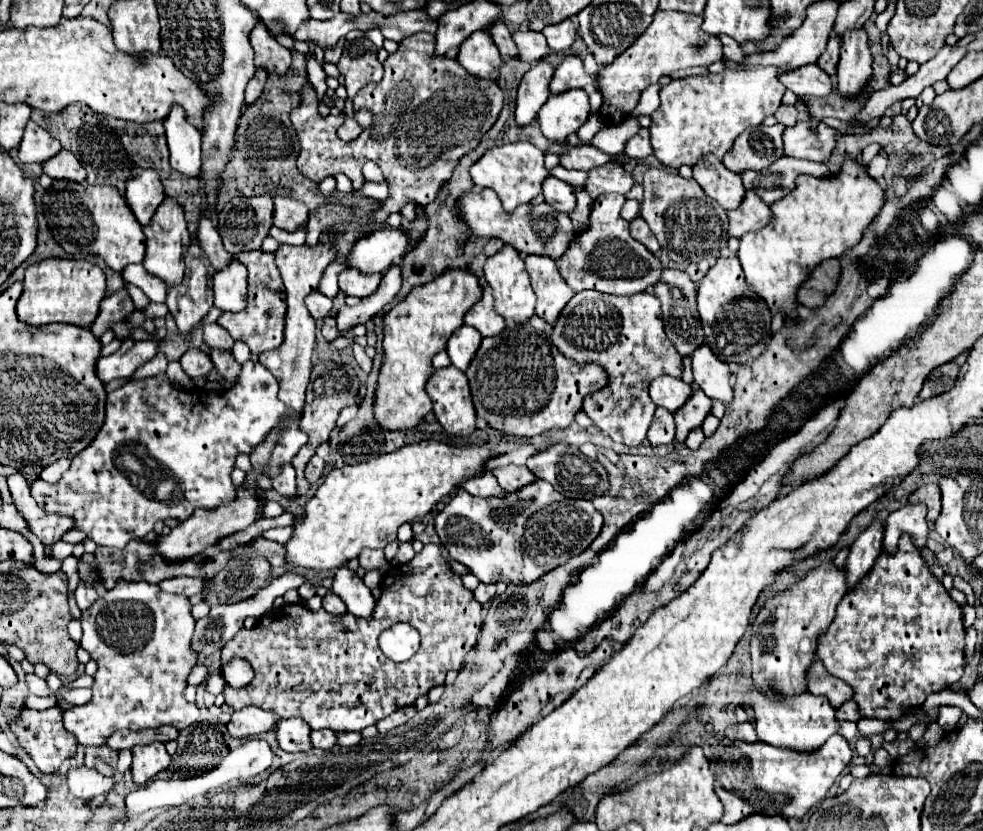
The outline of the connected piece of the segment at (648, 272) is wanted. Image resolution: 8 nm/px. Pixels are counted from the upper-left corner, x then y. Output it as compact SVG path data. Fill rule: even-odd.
M606 194L598 198L592 206L588 230L578 234L572 240L566 256L562 256L560 274L574 292L598 290L616 296L632 296L646 292L662 280L660 260L644 244L630 236L628 222L620 216L624 200L626 198L622 194Z

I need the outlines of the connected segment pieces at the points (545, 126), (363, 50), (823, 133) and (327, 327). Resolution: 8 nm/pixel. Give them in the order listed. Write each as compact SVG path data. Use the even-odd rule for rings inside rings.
M570 90L552 94L538 112L542 134L552 142L564 142L568 134L576 132L590 116L590 102L584 90Z
M358 38L344 44L342 58L336 66L346 80L348 98L354 98L366 84L382 80L382 64L378 62L376 52L378 48L368 38Z
M806 120L798 122L794 128L786 128L784 132L784 154L794 158L806 158L824 162L830 158L832 150L836 148L838 136L844 136L848 132L836 130L826 126L824 122Z
M332 316L324 318L324 324L322 324L322 336L324 336L328 342L332 342L332 340L338 338L338 330L336 330L336 324L334 324L334 318L332 318Z

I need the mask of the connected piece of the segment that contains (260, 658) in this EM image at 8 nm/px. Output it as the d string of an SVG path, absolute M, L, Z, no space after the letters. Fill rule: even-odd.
M426 544L420 554L416 554L406 564L396 564L390 572L384 574L380 584L382 596L376 604L374 618L362 620L350 614L334 616L326 610L310 610L302 604L282 604L266 612L266 616L258 618L252 630L238 632L224 648L222 648L222 664L230 658L244 658L252 664L256 676L252 684L242 690L234 690L230 686L224 688L226 704L234 710L246 706L258 706L262 710L270 710L280 718L300 716L304 718L312 730L330 728L334 732L354 730L360 732L370 724L390 716L394 710L414 704L420 694L426 694L430 688L444 684L446 674L450 670L460 670L466 654L474 648L480 626L482 626L482 604L474 598L470 590L462 586L460 576L450 568L448 558L436 544ZM396 622L408 622L420 632L420 650L408 662L388 660L378 648L378 634L390 628Z

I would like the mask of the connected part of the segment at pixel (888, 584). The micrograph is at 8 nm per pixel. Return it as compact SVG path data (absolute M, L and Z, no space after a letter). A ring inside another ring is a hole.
M902 536L900 538L900 544L898 544L898 552L894 556L890 554L882 554L876 564L874 564L874 572L870 572L870 576L866 576L866 580L862 580L862 584L858 584L858 588L854 588L854 592L848 592L842 602L838 604L836 608L836 618L834 622L830 624L830 628L826 630L826 636L820 640L820 646L818 646L818 658L824 662L826 670L848 682L852 688L854 688L854 700L858 702L860 706L860 712L862 716L868 716L868 718L880 718L880 720L896 720L900 718L902 714L906 714L910 708L918 708L924 704L926 696L928 694L934 694L934 692L940 692L944 688L948 688L950 684L958 682L964 674L964 622L962 622L962 608L960 604L956 604L948 592L944 590L942 582L938 582L930 570L928 570L928 564L922 560L920 552L914 548L912 540L908 536Z

